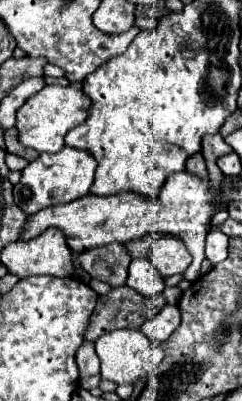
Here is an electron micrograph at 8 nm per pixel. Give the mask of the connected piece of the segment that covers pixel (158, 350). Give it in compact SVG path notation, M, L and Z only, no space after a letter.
M113 330L109 334L103 334L95 342L95 350L101 358L101 376L115 384L133 384L137 378L147 376L149 370L157 368L165 356L163 344L151 342L141 330Z

